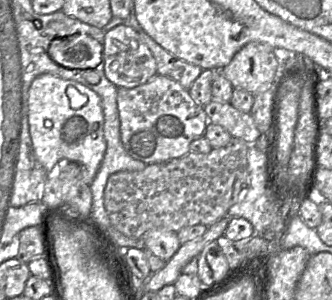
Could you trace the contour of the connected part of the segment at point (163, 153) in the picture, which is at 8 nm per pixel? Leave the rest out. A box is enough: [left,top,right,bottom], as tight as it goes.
[117,74,209,164]

